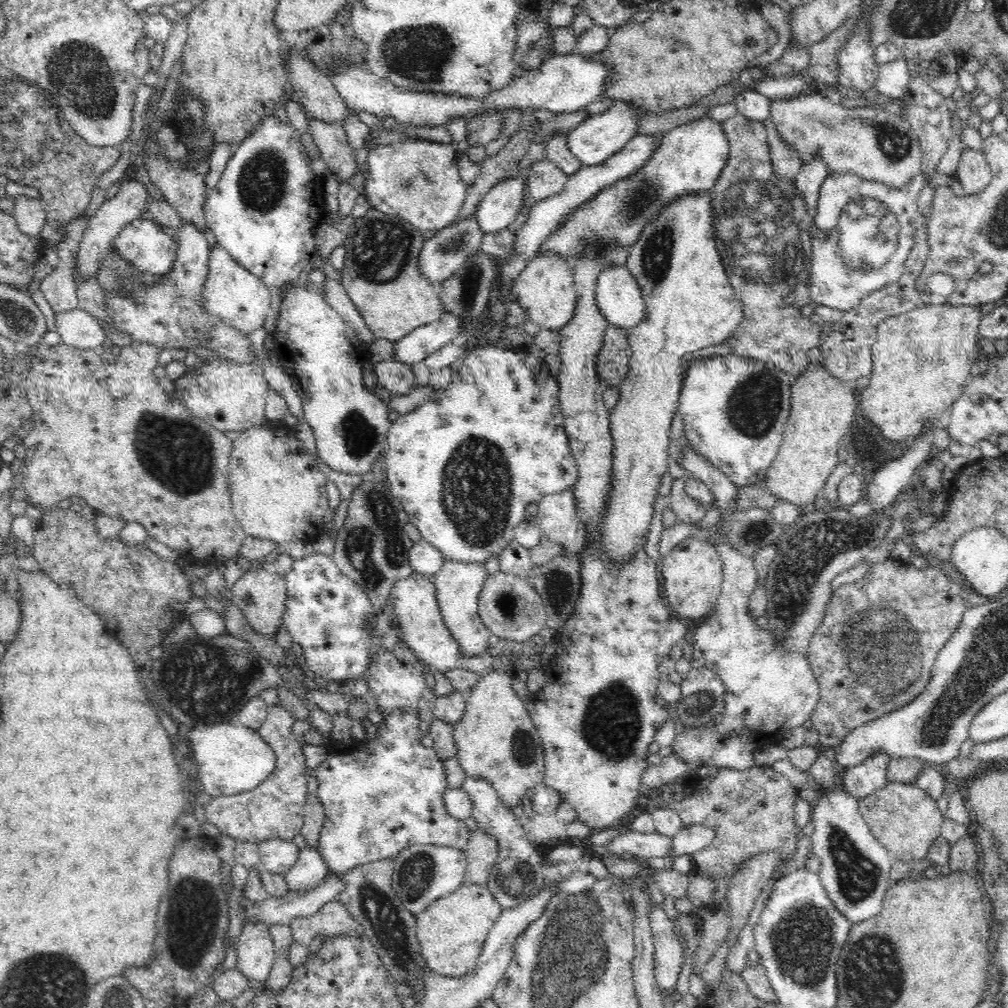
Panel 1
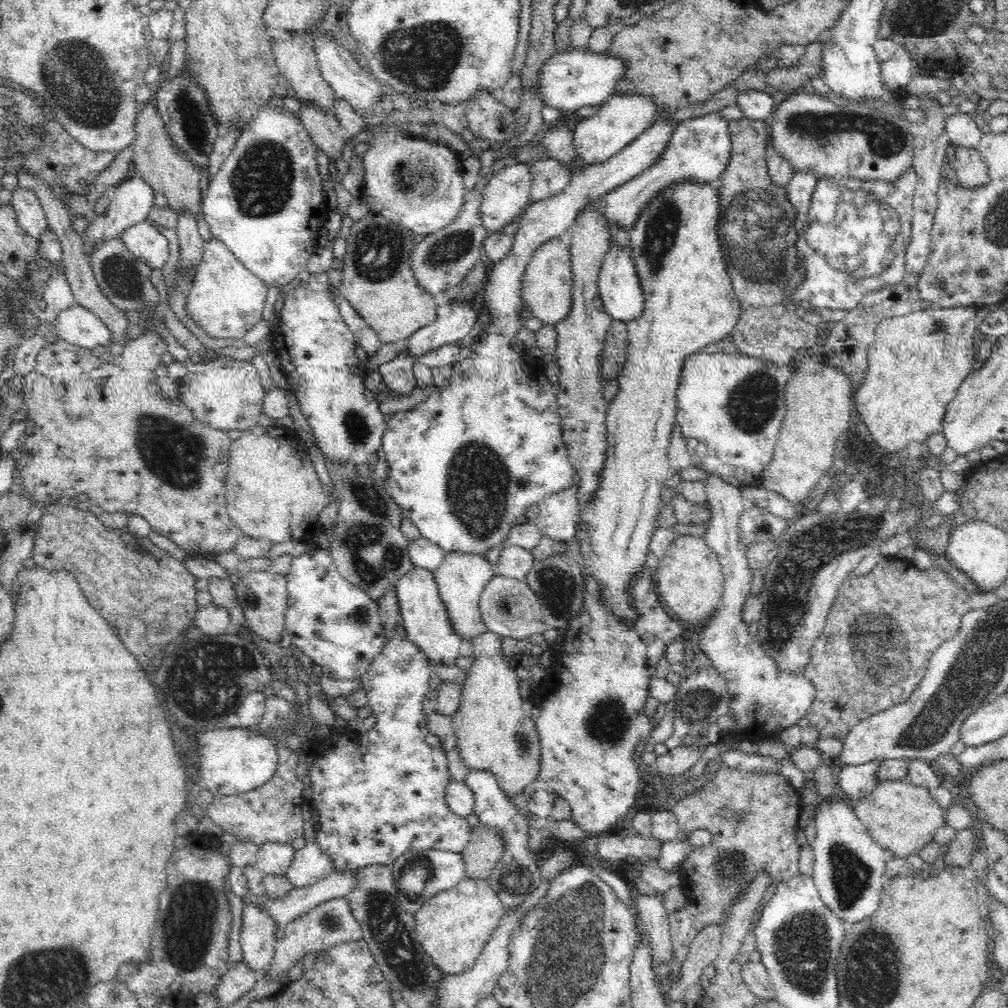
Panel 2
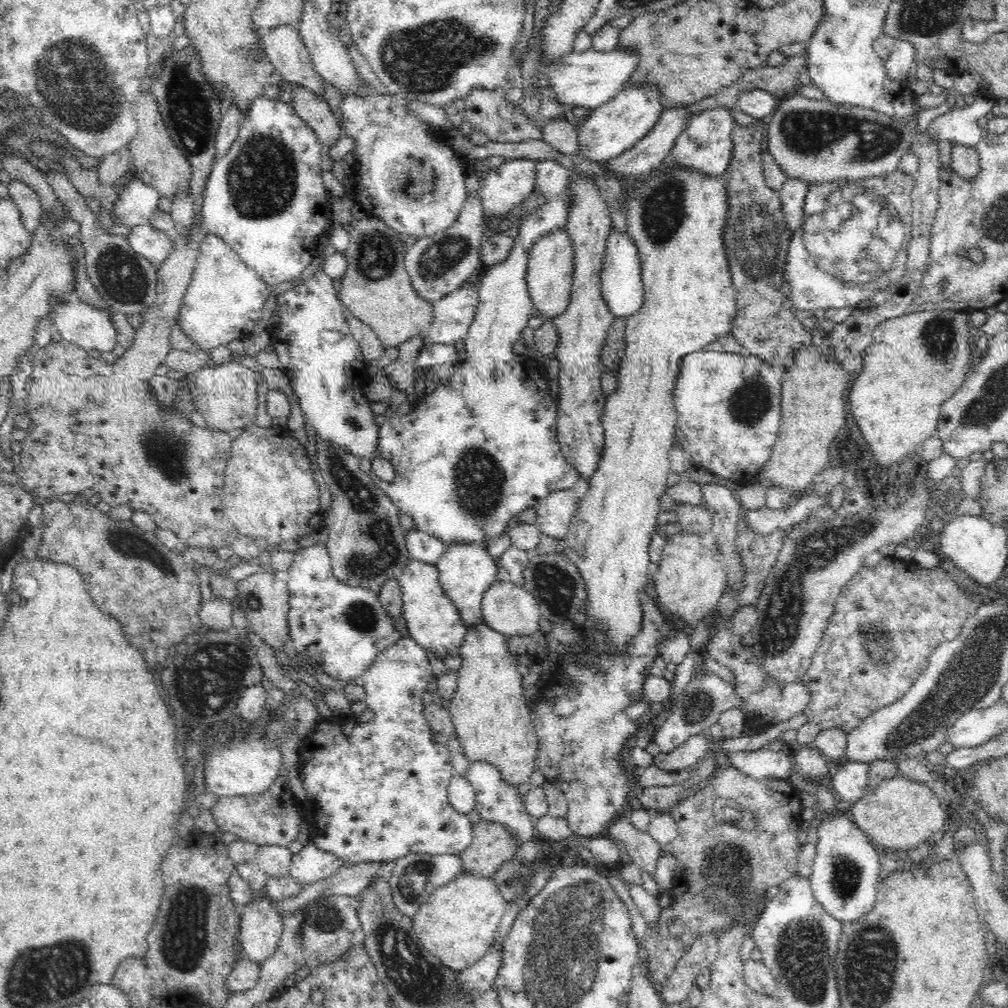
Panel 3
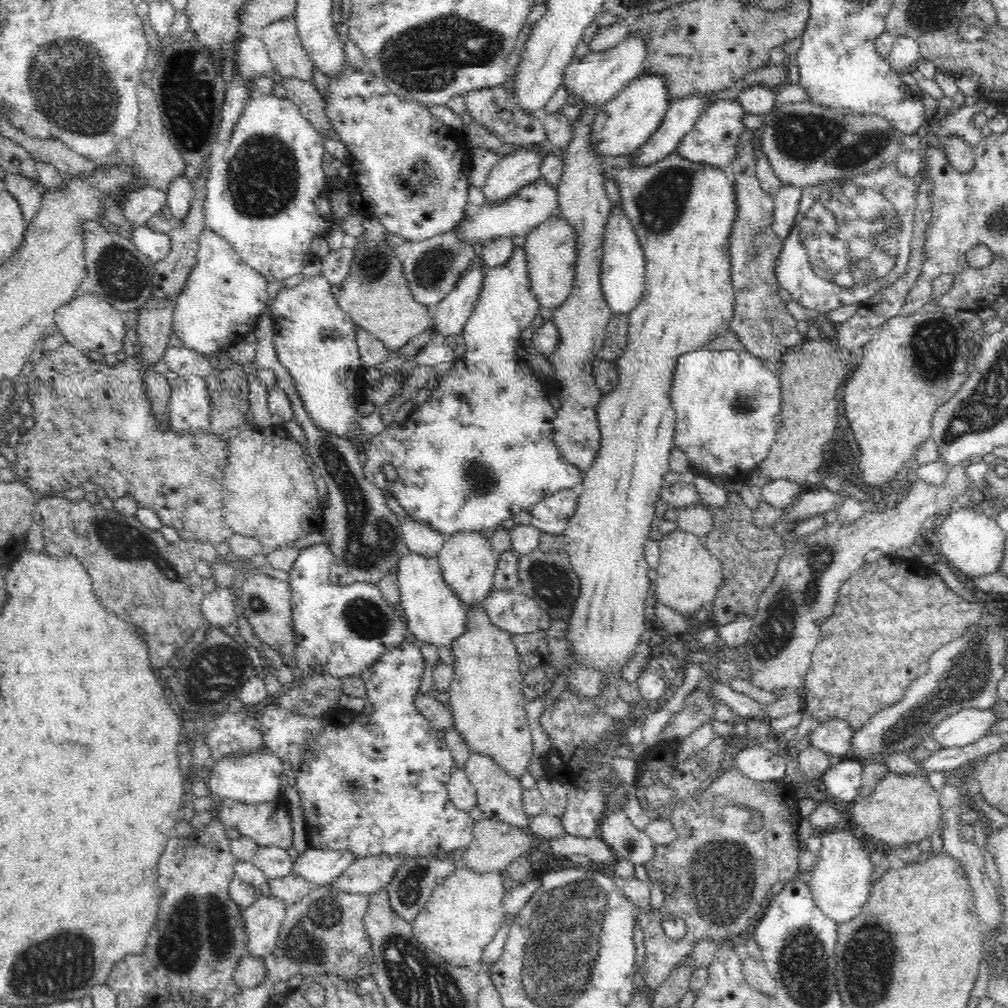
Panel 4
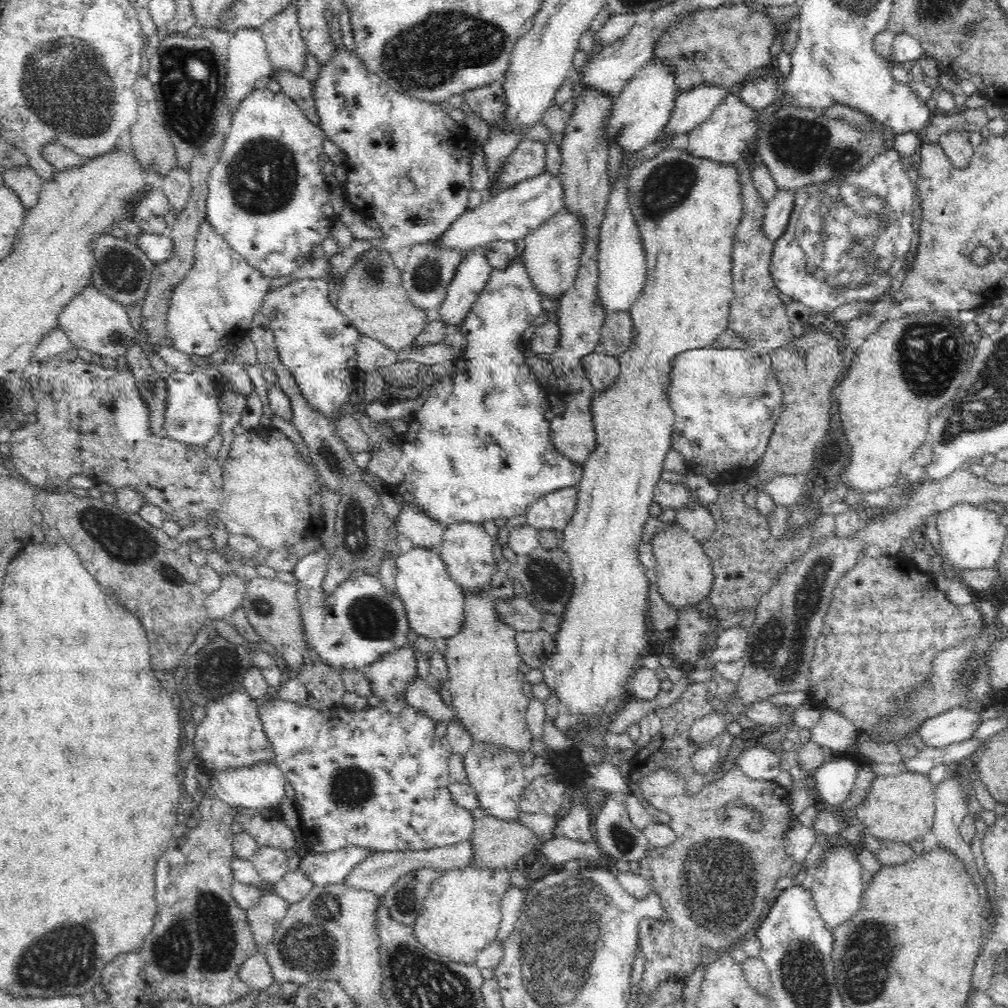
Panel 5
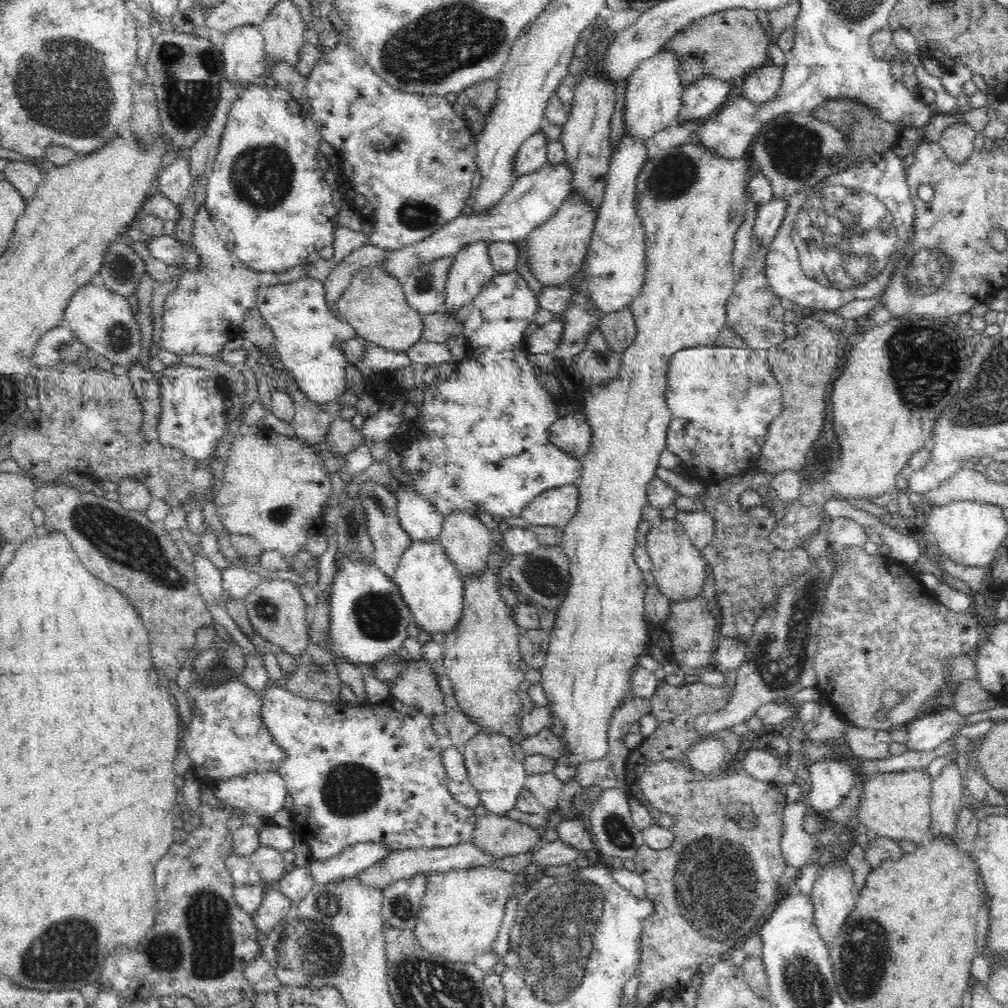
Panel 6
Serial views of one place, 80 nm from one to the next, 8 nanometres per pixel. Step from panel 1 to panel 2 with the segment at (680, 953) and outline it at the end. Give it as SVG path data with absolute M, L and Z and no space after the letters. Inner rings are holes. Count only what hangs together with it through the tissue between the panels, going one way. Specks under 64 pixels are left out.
M634 889L634 902L638 906L639 924L649 935L653 950L653 970L658 983L666 988L670 984L670 962L674 958L672 934L667 923L669 913L664 909L663 902L657 896L640 894Z

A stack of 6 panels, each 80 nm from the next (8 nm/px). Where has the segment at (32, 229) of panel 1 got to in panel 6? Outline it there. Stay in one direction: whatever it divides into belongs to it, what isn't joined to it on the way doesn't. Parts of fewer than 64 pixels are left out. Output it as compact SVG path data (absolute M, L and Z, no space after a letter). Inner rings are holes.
M9 161L3 169L5 178L22 193L24 202L32 200L38 185L42 182L43 173L36 165L21 161Z

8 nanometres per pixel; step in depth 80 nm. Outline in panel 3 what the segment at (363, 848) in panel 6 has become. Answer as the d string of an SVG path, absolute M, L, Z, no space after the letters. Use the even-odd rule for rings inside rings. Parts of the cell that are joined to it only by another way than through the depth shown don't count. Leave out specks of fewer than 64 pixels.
M309 841L293 856L289 875L302 884L314 884L330 878L342 865L342 859L338 859L332 852L323 851Z

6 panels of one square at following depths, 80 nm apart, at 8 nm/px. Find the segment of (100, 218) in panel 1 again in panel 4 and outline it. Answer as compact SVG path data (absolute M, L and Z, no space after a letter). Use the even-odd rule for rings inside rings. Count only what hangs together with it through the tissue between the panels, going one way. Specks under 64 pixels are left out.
M150 185L128 188L124 194L123 214L135 227L146 225L167 204L167 193Z

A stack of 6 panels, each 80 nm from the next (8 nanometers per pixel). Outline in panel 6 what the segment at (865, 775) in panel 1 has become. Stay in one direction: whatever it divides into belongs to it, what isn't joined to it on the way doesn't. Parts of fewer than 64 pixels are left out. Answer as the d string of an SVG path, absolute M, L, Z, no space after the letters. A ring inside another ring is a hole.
M818 760L807 764L807 769L810 790L806 795L818 814L840 806L858 781L854 769L843 760Z

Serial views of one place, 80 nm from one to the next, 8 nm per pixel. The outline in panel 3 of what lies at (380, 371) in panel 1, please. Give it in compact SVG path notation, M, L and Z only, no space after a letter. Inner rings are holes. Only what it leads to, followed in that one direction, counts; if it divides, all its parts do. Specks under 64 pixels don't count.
M420 335L408 339L398 347L398 358L381 371L394 383L396 389L404 390L408 394L414 392L416 361L422 347L422 337Z

